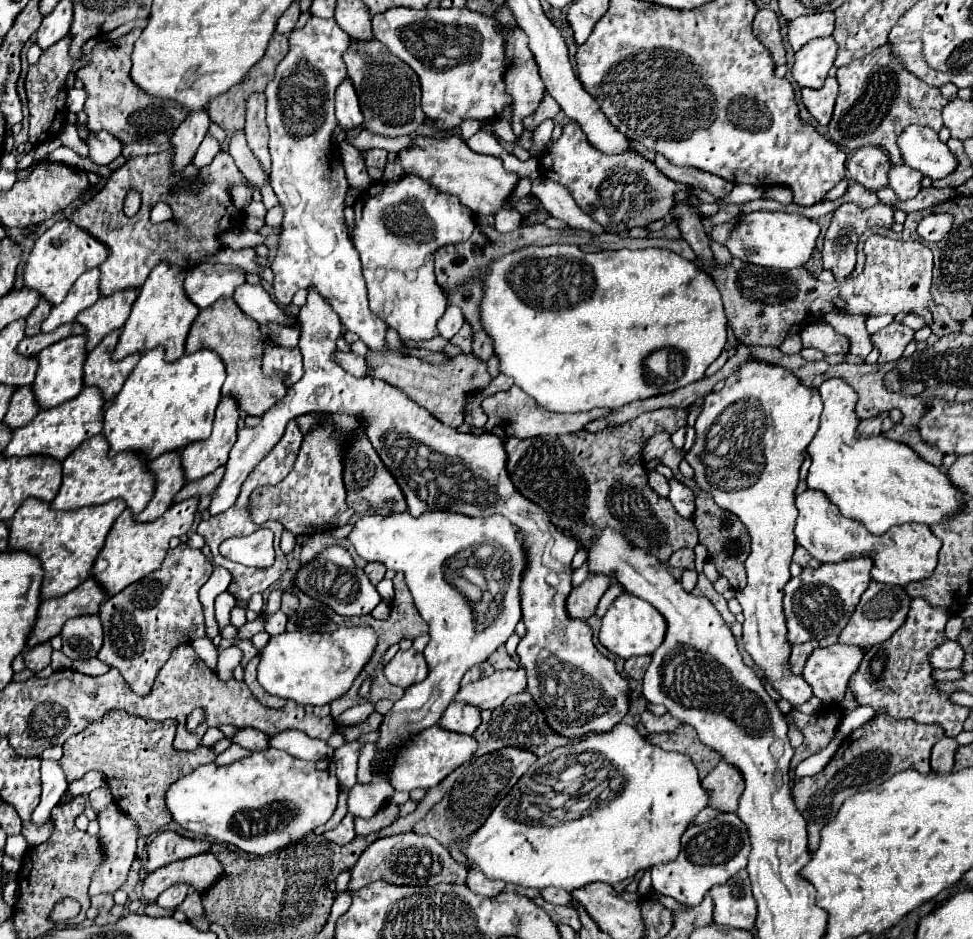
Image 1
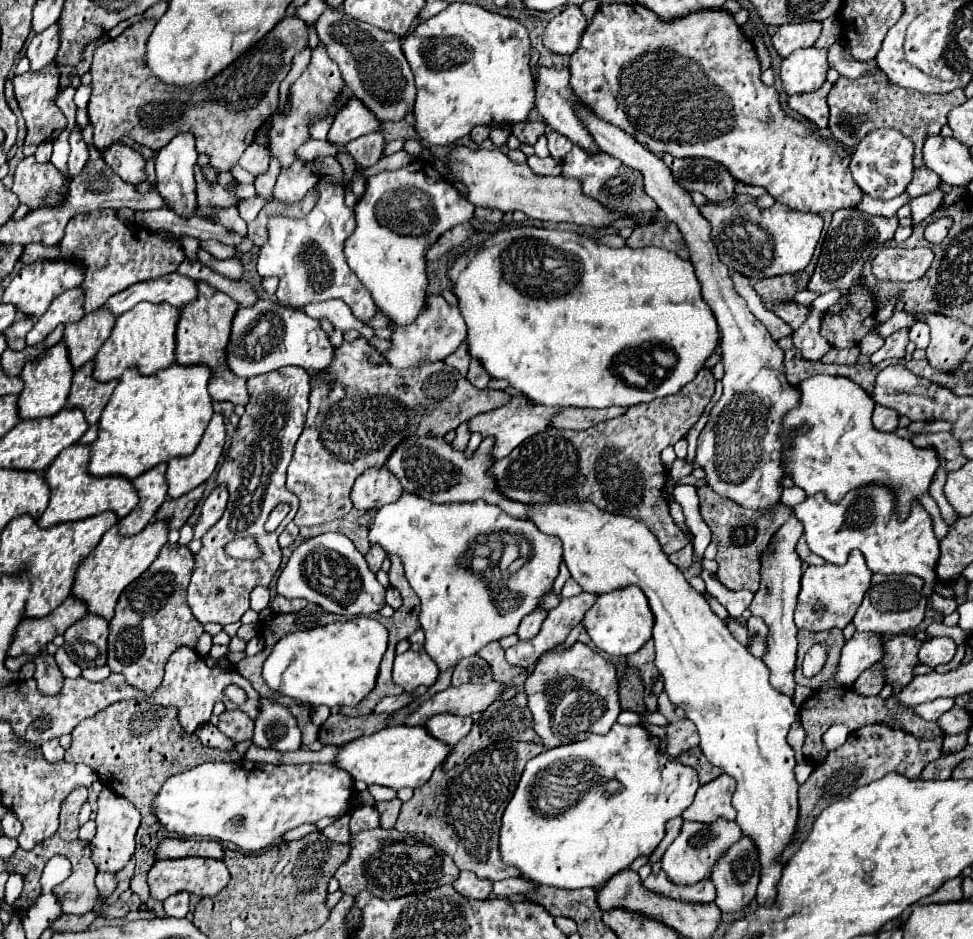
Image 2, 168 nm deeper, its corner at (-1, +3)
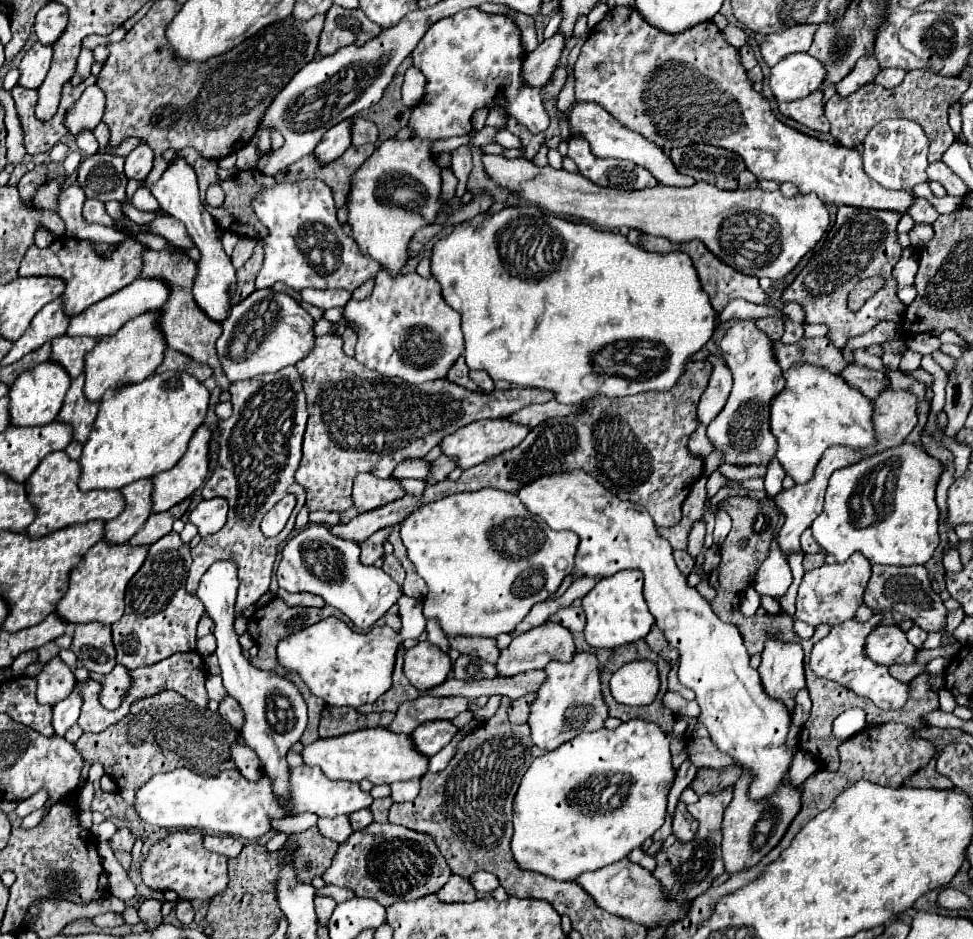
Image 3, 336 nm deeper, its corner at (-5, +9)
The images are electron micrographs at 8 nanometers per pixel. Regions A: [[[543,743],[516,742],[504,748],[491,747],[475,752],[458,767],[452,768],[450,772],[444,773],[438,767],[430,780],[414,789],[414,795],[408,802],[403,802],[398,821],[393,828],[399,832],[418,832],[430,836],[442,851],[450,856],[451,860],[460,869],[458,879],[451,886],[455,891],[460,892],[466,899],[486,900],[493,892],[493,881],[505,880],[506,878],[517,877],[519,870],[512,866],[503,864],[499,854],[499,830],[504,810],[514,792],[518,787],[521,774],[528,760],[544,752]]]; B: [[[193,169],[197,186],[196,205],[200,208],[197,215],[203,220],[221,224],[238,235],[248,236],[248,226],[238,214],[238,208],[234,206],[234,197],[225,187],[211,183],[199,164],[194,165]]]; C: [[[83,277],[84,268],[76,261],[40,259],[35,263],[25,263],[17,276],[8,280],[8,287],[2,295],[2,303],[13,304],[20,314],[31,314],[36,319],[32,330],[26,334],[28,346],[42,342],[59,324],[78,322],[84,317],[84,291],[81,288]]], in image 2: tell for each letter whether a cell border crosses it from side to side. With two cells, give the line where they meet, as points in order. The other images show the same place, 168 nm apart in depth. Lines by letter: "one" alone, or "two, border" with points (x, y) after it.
A: two, border (460, 871), (468, 870), (475, 875), (493, 880)
B: two, border (233, 206), (223, 207), (221, 205), (214, 205), (203, 219)
C: two, border (80, 286), (77, 285), (60, 293), (36, 320)

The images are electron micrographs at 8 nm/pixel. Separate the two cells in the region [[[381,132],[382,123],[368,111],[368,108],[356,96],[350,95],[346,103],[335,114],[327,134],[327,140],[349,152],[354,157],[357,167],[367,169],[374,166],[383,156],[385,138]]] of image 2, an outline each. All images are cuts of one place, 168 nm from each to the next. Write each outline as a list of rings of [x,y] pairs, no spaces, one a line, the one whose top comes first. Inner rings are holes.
[[[350,95],[335,114],[327,140],[344,149],[345,144],[360,136],[382,132],[382,123],[368,111],[356,96]]]
[[[371,132],[365,136],[360,136],[345,144],[344,150],[349,152],[356,162],[357,167],[362,169],[374,166],[383,156],[385,138],[379,132]]]

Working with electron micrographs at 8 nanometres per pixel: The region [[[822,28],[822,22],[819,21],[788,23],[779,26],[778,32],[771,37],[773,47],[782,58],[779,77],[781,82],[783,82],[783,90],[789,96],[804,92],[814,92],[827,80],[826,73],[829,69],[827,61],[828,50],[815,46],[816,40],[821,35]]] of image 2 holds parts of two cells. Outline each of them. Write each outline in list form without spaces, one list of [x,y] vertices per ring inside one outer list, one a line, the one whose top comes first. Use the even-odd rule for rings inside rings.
[[[804,21],[779,26],[778,32],[772,35],[773,47],[782,59],[801,48],[815,45],[822,32],[822,22]]]
[[[812,45],[794,51],[786,59],[782,59],[779,77],[783,82],[783,90],[789,96],[818,90],[827,80],[827,56],[826,48]]]

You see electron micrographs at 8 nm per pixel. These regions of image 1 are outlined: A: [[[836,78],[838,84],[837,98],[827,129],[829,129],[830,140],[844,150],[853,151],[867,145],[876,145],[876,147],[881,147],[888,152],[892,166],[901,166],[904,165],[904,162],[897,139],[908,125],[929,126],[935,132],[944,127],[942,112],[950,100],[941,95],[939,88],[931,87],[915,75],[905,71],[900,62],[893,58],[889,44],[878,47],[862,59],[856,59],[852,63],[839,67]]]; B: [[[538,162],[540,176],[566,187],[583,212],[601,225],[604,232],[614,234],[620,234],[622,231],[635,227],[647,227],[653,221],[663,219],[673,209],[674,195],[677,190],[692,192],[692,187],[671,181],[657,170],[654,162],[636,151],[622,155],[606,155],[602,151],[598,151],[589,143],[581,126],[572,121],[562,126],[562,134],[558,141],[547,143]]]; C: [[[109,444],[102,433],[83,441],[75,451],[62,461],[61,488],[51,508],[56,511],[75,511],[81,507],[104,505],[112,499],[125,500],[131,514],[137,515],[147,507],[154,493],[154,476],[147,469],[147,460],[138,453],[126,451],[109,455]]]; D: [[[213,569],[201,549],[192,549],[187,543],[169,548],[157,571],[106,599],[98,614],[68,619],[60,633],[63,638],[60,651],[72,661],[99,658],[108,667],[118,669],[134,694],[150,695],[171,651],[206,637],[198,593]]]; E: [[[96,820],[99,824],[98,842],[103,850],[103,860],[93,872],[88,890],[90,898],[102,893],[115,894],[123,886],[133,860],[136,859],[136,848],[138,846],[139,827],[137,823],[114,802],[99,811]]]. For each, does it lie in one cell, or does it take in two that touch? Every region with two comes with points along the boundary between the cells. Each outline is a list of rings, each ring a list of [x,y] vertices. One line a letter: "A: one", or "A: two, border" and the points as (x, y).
A: one
B: one
C: one
D: two, border (98, 613), (103, 631), (103, 641), (97, 653), (98, 657)
E: one

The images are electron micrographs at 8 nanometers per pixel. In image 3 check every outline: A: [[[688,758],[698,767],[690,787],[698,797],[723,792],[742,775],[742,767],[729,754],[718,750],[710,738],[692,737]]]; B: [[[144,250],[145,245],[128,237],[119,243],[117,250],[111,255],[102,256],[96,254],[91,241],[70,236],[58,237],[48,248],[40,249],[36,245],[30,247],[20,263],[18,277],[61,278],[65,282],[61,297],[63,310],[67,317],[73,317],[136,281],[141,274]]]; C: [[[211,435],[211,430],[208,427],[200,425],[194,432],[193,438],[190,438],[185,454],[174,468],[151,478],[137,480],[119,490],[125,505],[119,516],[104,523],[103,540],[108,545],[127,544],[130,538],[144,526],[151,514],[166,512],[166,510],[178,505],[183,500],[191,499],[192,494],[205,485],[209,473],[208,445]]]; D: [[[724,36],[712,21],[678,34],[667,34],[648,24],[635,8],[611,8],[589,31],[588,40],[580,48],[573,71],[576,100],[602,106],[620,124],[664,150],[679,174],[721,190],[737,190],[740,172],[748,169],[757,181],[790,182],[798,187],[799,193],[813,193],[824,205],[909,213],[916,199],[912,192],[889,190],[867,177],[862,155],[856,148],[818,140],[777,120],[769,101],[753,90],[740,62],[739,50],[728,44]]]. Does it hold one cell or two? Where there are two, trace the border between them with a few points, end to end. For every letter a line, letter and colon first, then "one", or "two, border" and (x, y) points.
A: two, border (736, 765), (732, 764), (721, 770), (705, 766), (698, 768)
B: one
C: two, border (152, 477), (150, 492), (151, 513)
D: two, border (668, 153), (674, 147), (694, 142), (719, 145), (736, 153), (746, 168)

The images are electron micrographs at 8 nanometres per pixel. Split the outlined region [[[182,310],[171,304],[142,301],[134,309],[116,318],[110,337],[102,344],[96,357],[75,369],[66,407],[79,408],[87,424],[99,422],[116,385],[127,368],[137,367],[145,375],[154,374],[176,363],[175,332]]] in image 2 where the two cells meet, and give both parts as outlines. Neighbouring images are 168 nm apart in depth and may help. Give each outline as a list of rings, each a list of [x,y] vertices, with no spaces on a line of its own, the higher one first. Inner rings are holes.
[[[142,301],[134,309],[116,318],[110,337],[102,344],[96,357],[93,376],[97,380],[120,379],[127,368],[137,367],[145,375],[154,374],[176,363],[175,332],[182,310],[171,304]]]
[[[90,360],[82,367],[75,369],[66,403],[66,407],[79,408],[83,411],[88,425],[99,422],[102,412],[110,401],[119,381],[119,379],[112,381],[97,380],[93,376],[94,367],[95,362]]]

